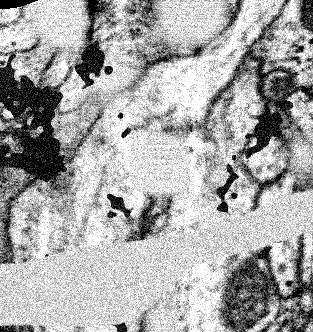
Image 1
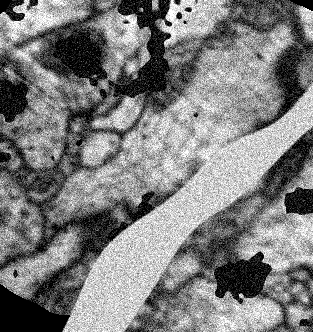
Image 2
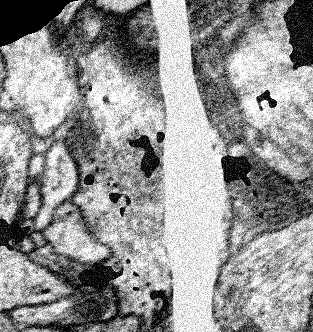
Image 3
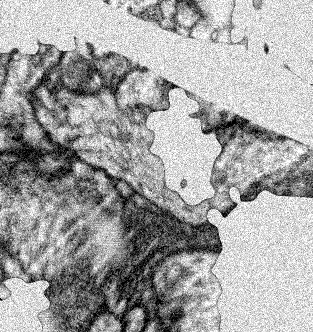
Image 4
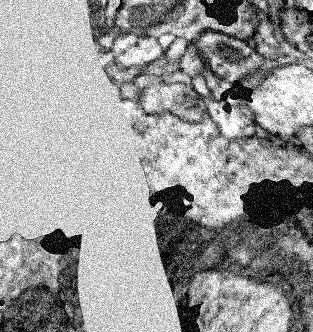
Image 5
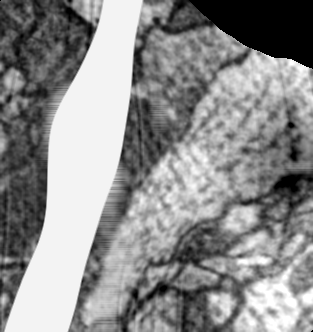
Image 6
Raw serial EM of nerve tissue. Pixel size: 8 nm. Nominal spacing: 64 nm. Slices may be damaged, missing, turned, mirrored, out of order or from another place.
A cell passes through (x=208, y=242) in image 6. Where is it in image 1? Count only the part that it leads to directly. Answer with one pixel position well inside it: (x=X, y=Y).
(x=266, y=155)

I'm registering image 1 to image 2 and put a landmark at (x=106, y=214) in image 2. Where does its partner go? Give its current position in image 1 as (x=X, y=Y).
(x=206, y=93)

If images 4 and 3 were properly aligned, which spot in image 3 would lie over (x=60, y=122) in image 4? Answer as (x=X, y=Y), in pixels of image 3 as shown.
(x=146, y=321)

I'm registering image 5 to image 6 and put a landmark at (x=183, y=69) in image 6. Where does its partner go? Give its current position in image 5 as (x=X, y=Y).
(x=9, y=253)

